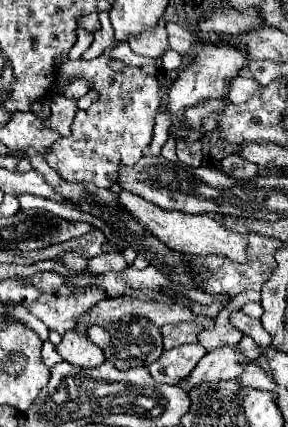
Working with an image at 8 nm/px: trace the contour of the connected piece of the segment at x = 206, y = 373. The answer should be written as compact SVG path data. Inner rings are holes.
M229 346L217 348L213 352L207 352L201 358L199 366L177 386L189 394L193 388L197 388L203 382L235 380L243 372L243 362L245 358L239 354L237 348L229 348Z

